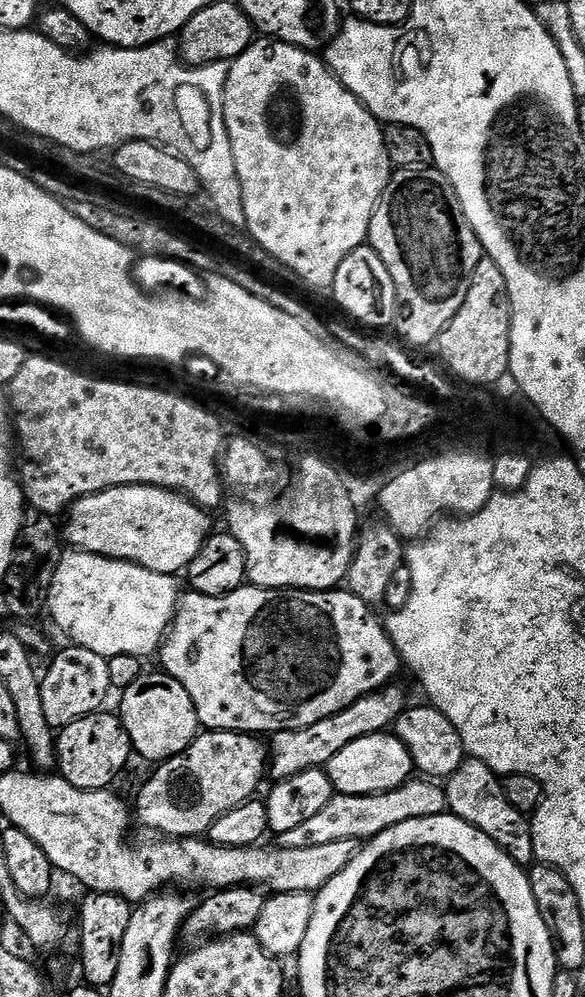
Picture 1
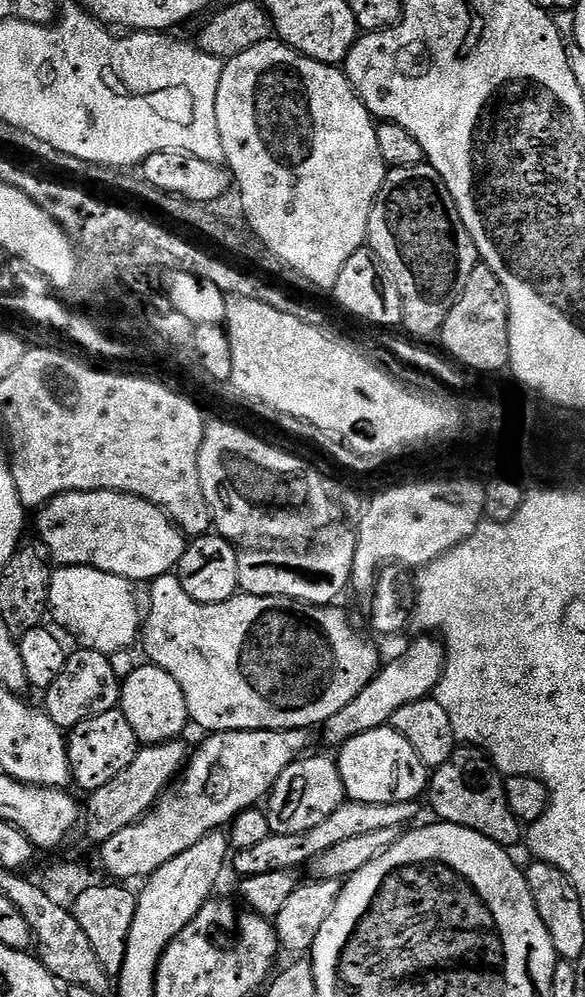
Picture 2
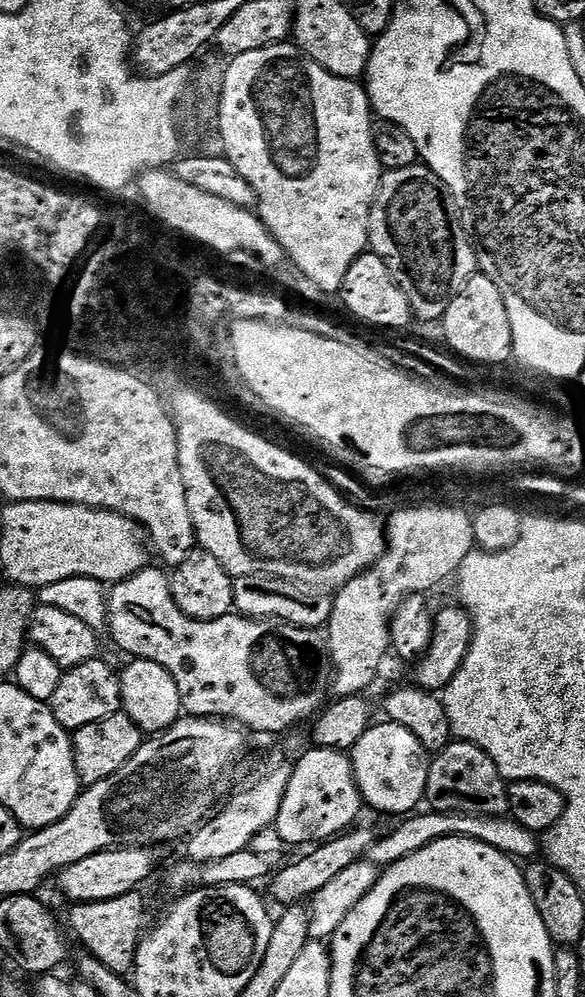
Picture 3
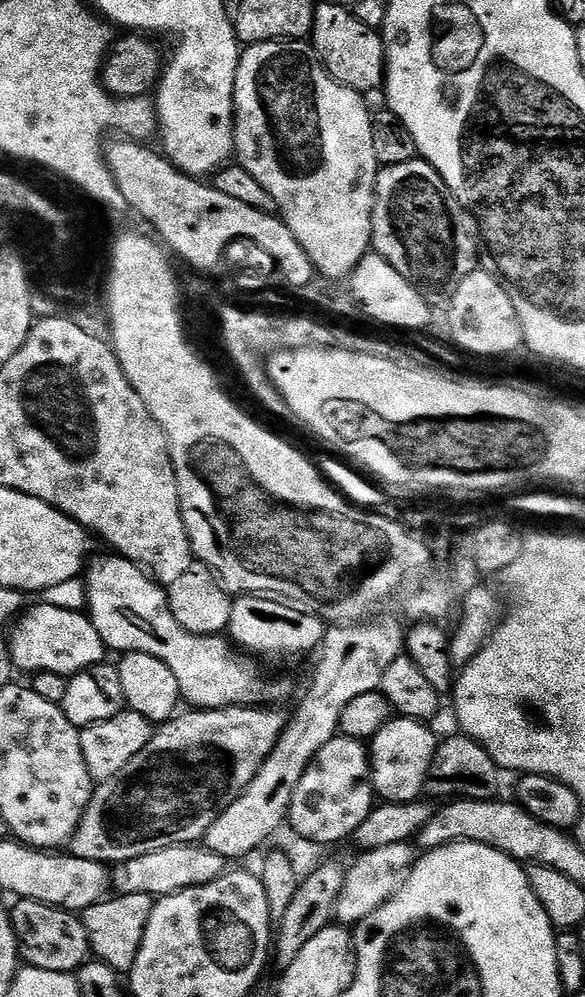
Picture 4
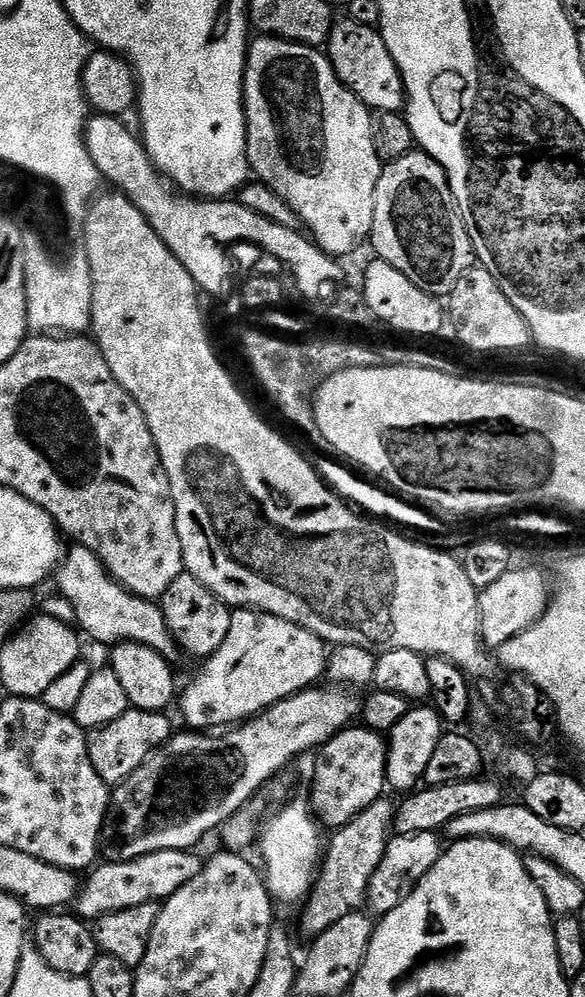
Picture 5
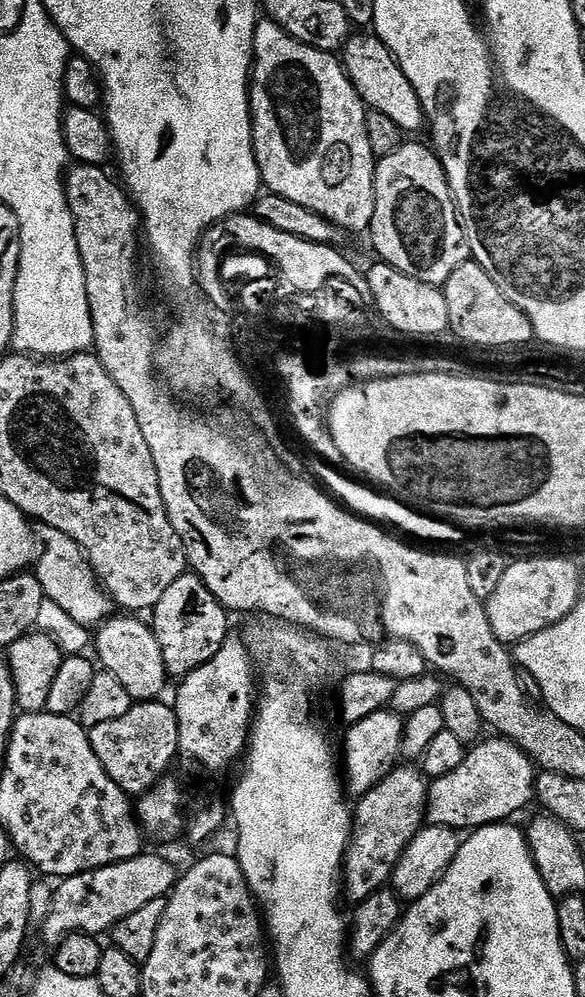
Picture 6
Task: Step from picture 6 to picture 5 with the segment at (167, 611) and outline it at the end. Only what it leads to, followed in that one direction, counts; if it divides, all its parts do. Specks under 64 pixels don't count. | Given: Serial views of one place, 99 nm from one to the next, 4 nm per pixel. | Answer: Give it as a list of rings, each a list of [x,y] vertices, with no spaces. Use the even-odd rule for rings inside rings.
[[[187,574],[174,578],[174,582],[170,582],[170,590],[166,590],[162,598],[162,607],[166,626],[172,631],[181,653],[189,652],[192,656],[207,658],[216,653],[222,642],[226,642],[233,609],[223,604],[213,592],[206,590],[198,578]]]

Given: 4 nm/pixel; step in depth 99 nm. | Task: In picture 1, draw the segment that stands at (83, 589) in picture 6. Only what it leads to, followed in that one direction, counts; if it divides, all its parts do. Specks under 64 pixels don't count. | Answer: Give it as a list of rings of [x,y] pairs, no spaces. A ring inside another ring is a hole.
[[[245,586],[230,594],[207,596],[201,592],[185,591],[176,607],[176,617],[160,646],[159,667],[167,672],[170,678],[182,682],[186,686],[186,694],[194,702],[194,710],[198,714],[201,725],[214,732],[246,732],[249,734],[275,734],[286,730],[298,730],[306,726],[314,726],[314,722],[322,722],[330,718],[330,714],[338,714],[346,710],[354,702],[371,692],[378,692],[389,687],[392,680],[402,672],[402,661],[394,642],[388,636],[385,621],[375,616],[373,605],[362,602],[353,592],[347,590],[329,590],[326,592],[311,592],[305,588],[257,588]]]

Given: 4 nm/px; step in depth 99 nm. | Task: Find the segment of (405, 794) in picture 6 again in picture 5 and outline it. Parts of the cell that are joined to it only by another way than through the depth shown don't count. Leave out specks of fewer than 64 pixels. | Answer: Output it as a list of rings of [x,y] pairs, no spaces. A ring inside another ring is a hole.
[[[388,798],[375,800],[362,814],[346,826],[331,833],[332,841],[327,841],[318,864],[318,871],[312,882],[312,890],[303,901],[300,912],[300,932],[307,938],[321,936],[334,922],[346,918],[346,914],[359,912],[368,899],[370,878],[382,862],[388,849],[388,841],[394,832],[397,805]]]

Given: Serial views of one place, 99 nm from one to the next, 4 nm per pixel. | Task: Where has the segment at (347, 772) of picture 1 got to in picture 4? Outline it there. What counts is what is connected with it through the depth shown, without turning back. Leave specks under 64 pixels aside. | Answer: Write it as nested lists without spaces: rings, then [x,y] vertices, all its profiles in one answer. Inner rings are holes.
[[[393,718],[370,741],[372,786],[381,801],[390,804],[410,804],[421,799],[428,780],[430,762],[436,753],[438,736],[427,723],[419,720]]]

